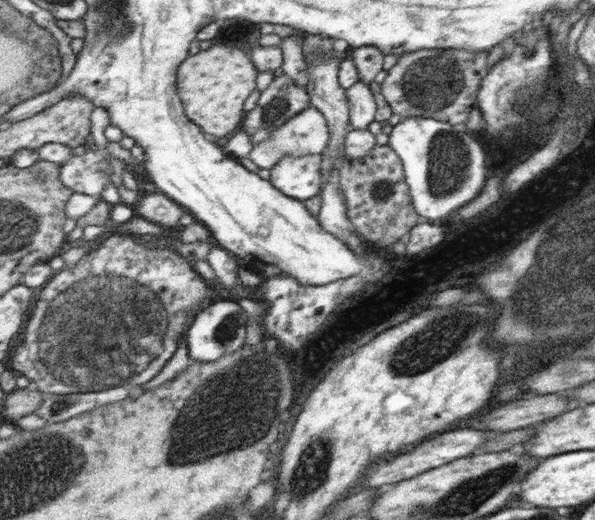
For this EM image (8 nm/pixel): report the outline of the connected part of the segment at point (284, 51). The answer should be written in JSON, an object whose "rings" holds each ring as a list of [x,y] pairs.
{"rings":[[[290,34],[286,38],[282,38],[279,48],[281,51],[282,73],[296,82],[300,88],[306,86],[306,69],[305,63],[302,57],[302,39],[301,36],[296,34]]]}

